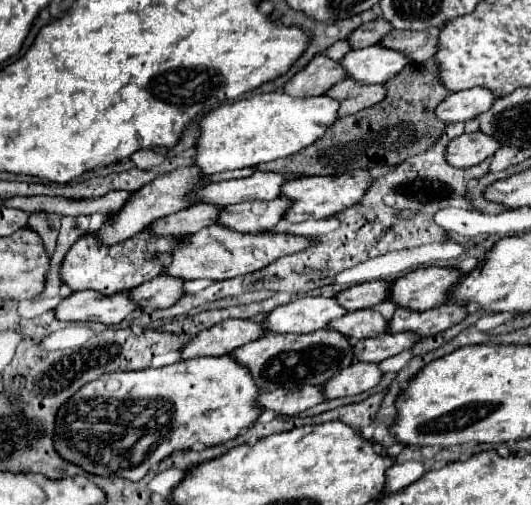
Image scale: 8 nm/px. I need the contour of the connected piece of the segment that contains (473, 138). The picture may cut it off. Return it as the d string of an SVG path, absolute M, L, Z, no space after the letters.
M464 133L454 137L446 147L446 163L452 167L474 167L484 159L492 157L502 145L484 133Z

